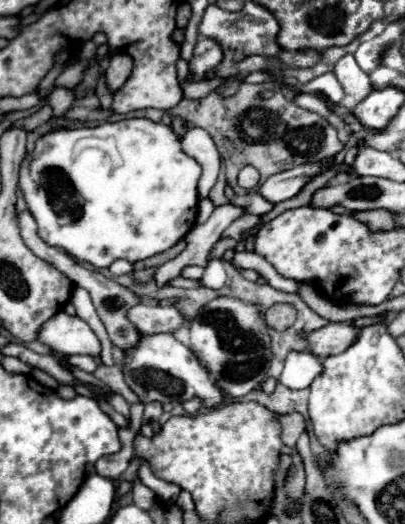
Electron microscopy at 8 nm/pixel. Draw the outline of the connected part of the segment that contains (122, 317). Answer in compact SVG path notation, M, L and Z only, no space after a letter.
M29 210L17 212L17 222L19 222L19 228L21 228L21 236L23 236L25 246L27 246L35 256L39 256L41 260L45 260L45 262L53 264L57 270L61 270L65 276L69 276L69 280L73 280L77 286L85 288L85 290L91 294L93 306L95 306L95 310L97 310L97 314L99 314L101 322L105 324L107 334L109 334L109 340L113 342L113 346L121 348L125 354L127 354L127 352L131 352L131 350L139 344L141 334L139 334L139 330L135 328L135 324L133 324L133 322L129 322L127 312L129 312L133 306L141 304L139 294L135 294L133 290L129 290L129 288L125 288L125 286L117 284L115 280L111 280L111 278L103 276L103 274L101 274L101 272L97 272L97 270L87 270L87 268L83 268L77 260L73 260L73 258L71 258L67 252L63 252L61 248L53 248L53 246L45 244L45 242L37 236L37 224L35 224L35 218L33 218L33 214L31 214Z

